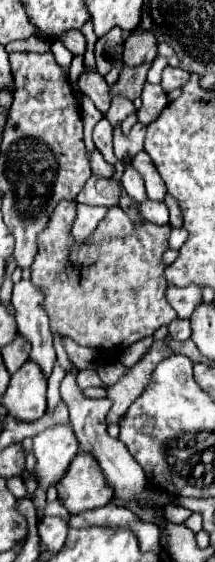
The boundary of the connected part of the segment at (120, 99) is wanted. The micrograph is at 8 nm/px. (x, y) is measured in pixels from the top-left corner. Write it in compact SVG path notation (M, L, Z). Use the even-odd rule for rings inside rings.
M116 94L116 96L112 98L112 106L110 106L110 110L108 110L108 122L110 122L112 126L116 126L116 124L122 122L128 114L132 114L134 110L136 110L136 108L134 108L134 104L132 104L130 98Z

